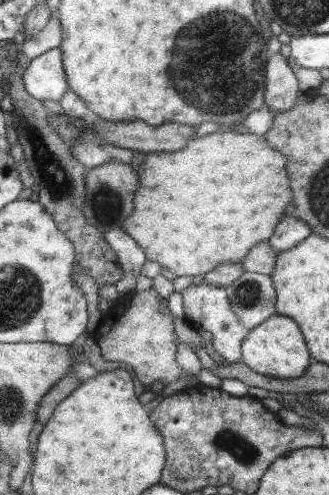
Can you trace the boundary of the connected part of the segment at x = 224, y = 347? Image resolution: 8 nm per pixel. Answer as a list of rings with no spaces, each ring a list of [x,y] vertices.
[[[203,281],[198,284],[191,283],[180,291],[183,300],[184,313],[186,318],[193,326],[197,326],[202,331],[208,331],[212,335],[212,348],[226,363],[236,363],[241,361],[242,340],[248,335],[248,330],[242,327],[234,312],[230,309],[230,302],[225,294],[225,289],[216,288]]]

